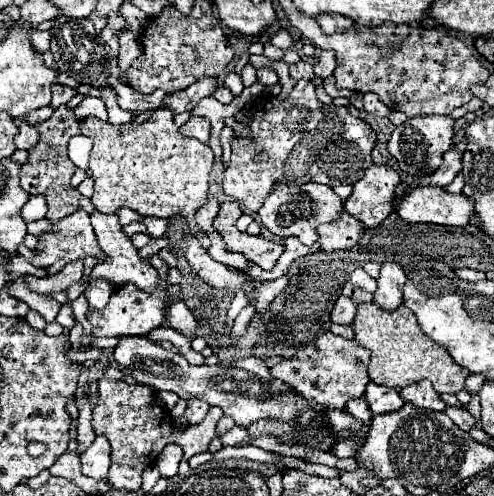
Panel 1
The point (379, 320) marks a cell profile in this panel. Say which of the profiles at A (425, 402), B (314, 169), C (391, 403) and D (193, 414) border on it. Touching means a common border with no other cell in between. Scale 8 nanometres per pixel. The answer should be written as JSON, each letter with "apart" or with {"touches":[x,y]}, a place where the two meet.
{"A":{"touches":[422,379]},"B":"apart","C":{"touches":[384,385]},"D":"apart"}

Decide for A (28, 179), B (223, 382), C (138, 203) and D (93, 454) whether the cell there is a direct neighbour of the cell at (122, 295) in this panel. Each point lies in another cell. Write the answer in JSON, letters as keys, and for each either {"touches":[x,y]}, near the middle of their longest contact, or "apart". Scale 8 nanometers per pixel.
{"A":"apart","B":{"touches":[132,335]},"C":"apart","D":"apart"}

